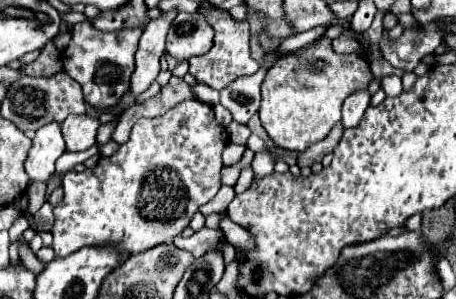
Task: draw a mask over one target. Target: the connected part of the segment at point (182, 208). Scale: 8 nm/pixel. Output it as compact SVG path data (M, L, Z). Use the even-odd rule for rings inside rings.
M187 99L175 105L161 117L139 119L133 125L131 137L111 157L101 157L93 169L83 173L69 171L63 177L63 201L53 209L55 225L53 249L57 257L65 257L85 245L115 245L129 253L151 249L159 243L171 243L199 211L219 191L219 171L223 167L221 151L227 145L227 131L215 121L213 107L197 99Z

